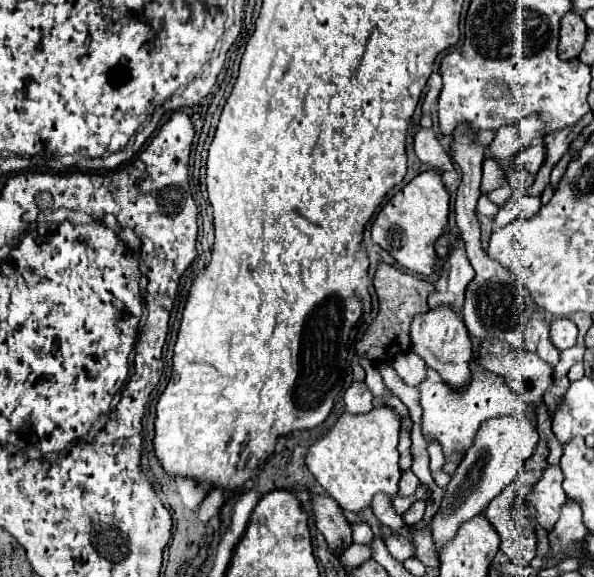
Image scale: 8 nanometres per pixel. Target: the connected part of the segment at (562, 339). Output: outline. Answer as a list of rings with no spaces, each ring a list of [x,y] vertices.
[[[558,318],[550,324],[550,340],[558,350],[572,348],[576,344],[576,338],[578,338],[578,328],[572,320]]]

